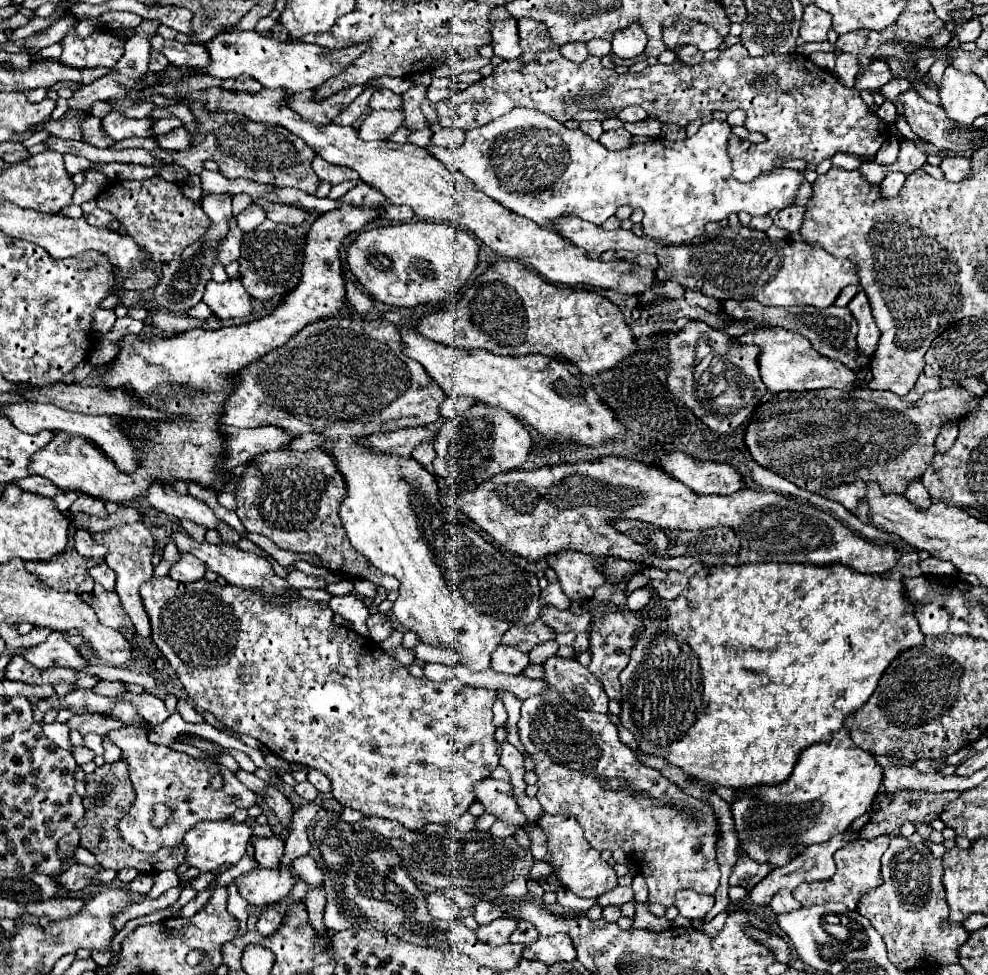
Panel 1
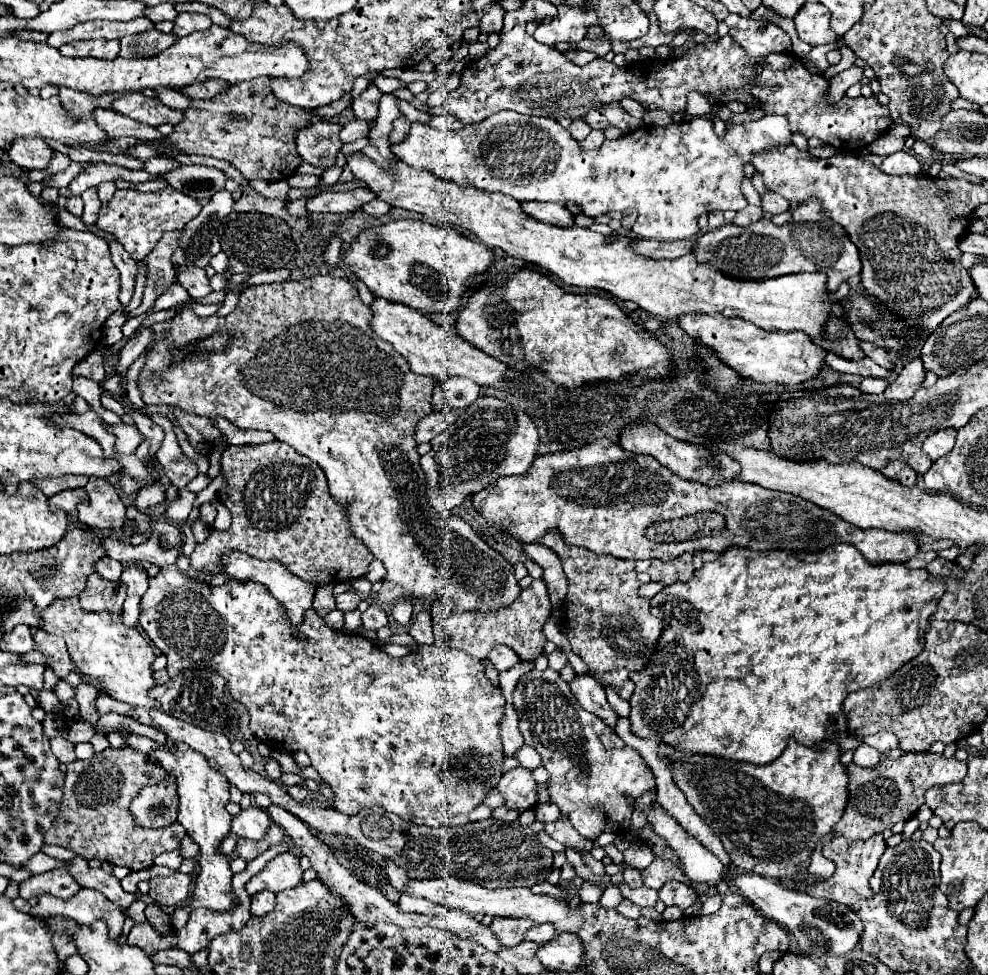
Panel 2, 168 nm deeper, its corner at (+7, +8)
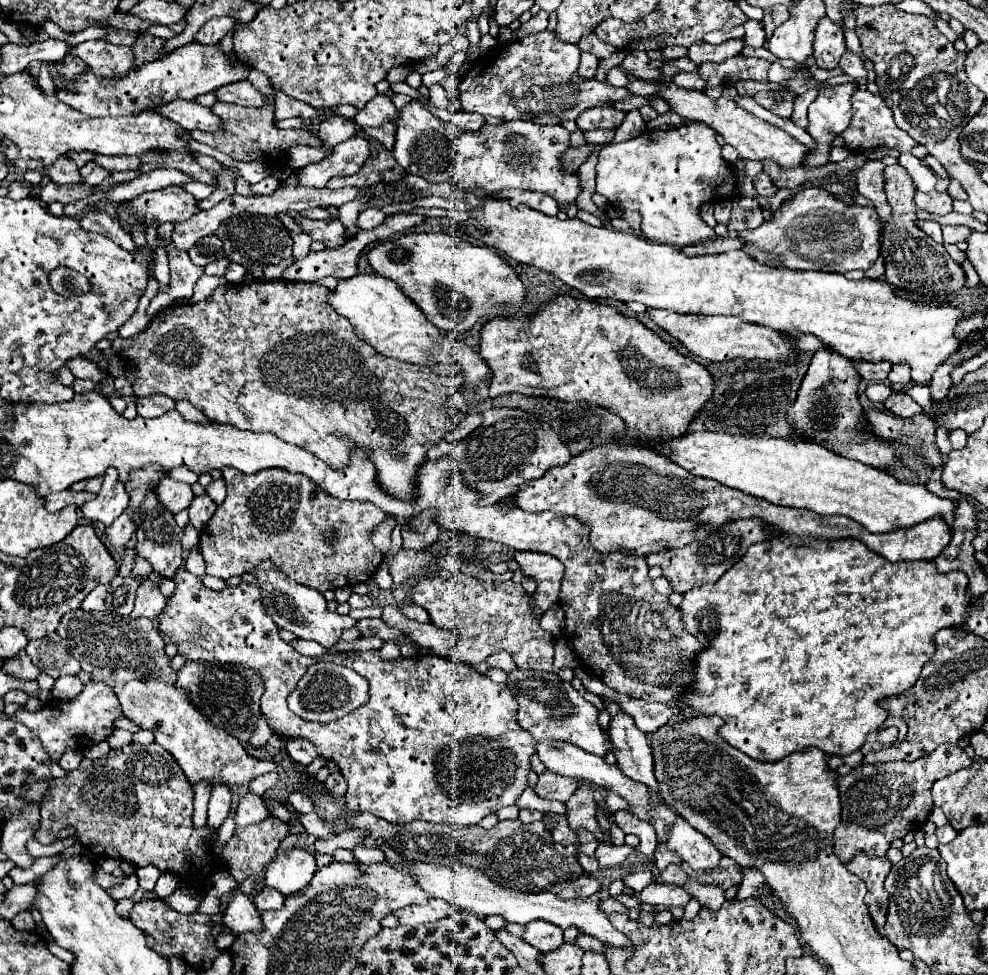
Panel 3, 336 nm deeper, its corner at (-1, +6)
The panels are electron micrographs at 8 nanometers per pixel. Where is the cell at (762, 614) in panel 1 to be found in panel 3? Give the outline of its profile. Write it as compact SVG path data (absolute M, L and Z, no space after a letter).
M789 536L782 541L786 544L781 540L763 540L753 544L747 550L747 554L737 564L733 564L729 572L725 572L717 582L697 584L691 588L689 594L687 592L683 594L683 602L679 604L683 628L687 628L687 632L697 636L701 644L705 644L705 648L703 652L697 654L697 660L693 660L695 662L693 682L685 686L685 692L675 702L667 702L667 706L677 706L681 710L679 718L685 720L693 716L721 716L725 724L719 728L717 734L727 744L735 746L743 754L761 762L777 762L793 752L801 752L807 748L819 748L829 756L843 758L859 750L865 742L865 736L877 730L887 720L889 714L881 706L877 706L877 702L891 694L905 692L915 684L923 664L935 654L935 632L941 628L951 628L965 618L969 604L965 588L969 580L963 572L941 574L937 572L933 562L889 562L855 538L822 541L813 536L807 538Z

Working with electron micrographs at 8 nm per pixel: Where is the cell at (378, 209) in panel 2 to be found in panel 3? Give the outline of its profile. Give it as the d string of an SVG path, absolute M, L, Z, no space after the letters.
M369 206L365 208L361 214L359 214L359 220L357 220L357 226L361 230L371 230L379 224L383 224L383 220L387 218L387 214L381 210L381 208L375 208L375 206Z

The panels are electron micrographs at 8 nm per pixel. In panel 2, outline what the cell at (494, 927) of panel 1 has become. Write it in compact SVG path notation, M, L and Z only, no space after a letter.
M495 918L491 930L505 946L517 946L525 940L525 932L531 926L535 926L535 922L529 918Z

